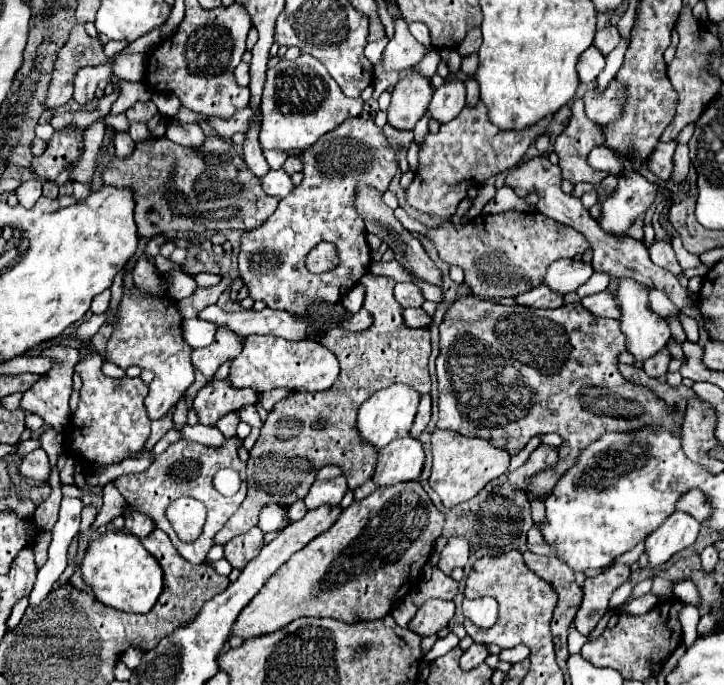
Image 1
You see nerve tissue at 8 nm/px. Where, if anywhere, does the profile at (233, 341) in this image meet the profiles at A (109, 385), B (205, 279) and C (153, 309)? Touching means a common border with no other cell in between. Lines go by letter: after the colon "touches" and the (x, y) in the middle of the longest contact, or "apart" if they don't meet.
A: apart
B: apart
C: touches (191, 360)

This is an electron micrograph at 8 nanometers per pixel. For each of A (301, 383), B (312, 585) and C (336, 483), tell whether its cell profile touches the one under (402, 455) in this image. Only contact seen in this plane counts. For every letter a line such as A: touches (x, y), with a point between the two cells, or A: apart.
A: apart
B: touches (396, 483)
C: apart

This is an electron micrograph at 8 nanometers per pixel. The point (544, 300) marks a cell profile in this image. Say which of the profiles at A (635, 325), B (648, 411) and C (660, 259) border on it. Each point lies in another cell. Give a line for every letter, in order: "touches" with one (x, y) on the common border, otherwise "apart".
A: apart
B: touches (540, 307)
C: apart

